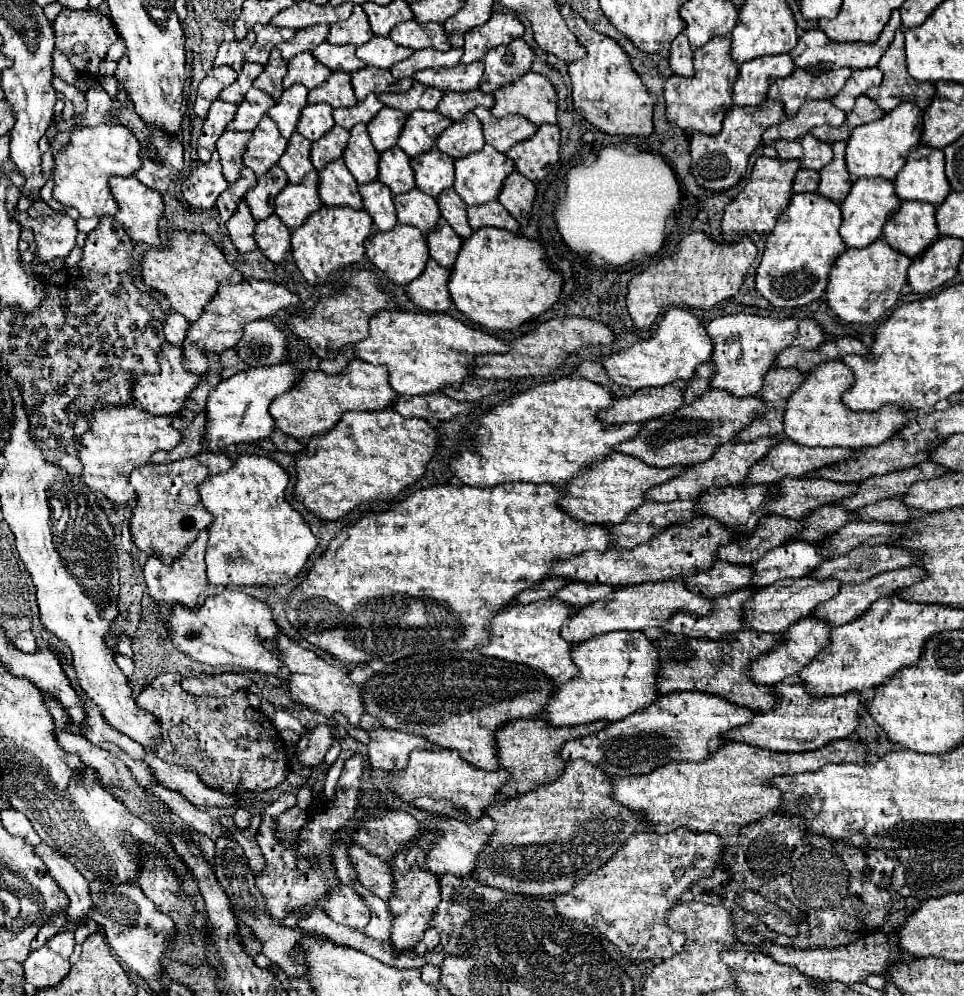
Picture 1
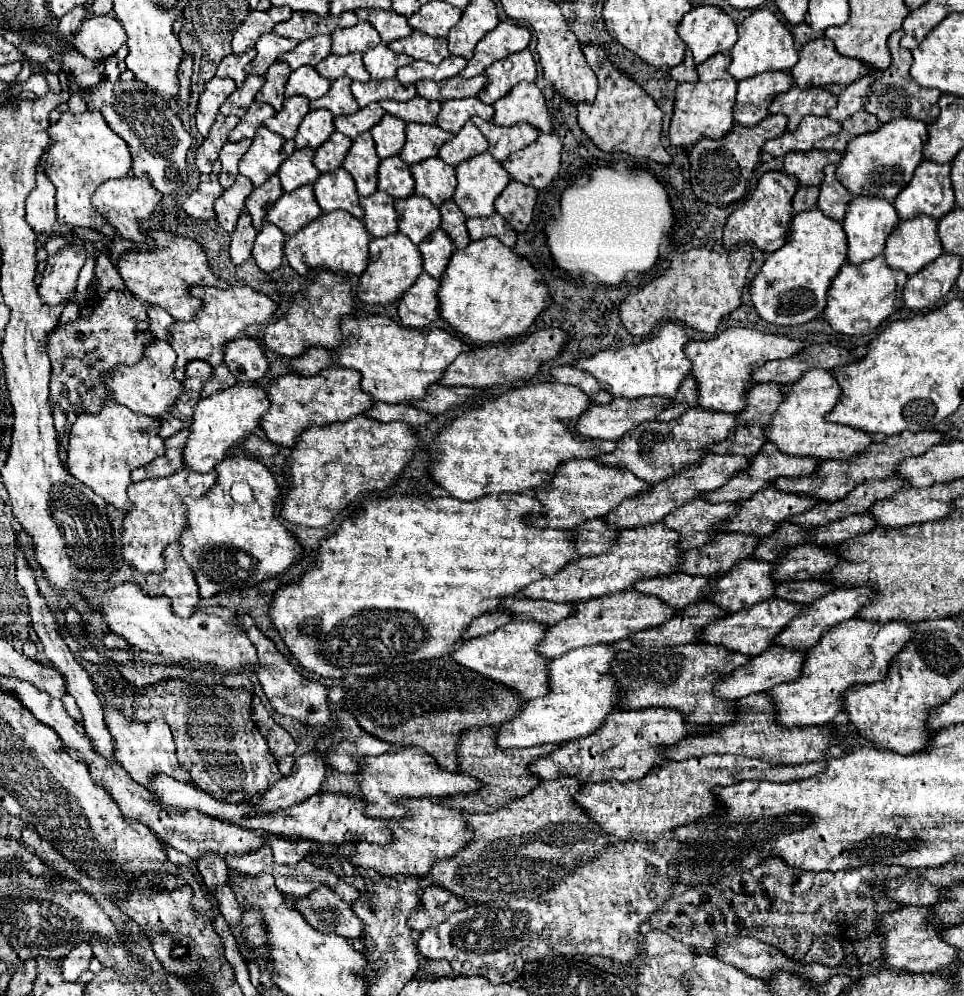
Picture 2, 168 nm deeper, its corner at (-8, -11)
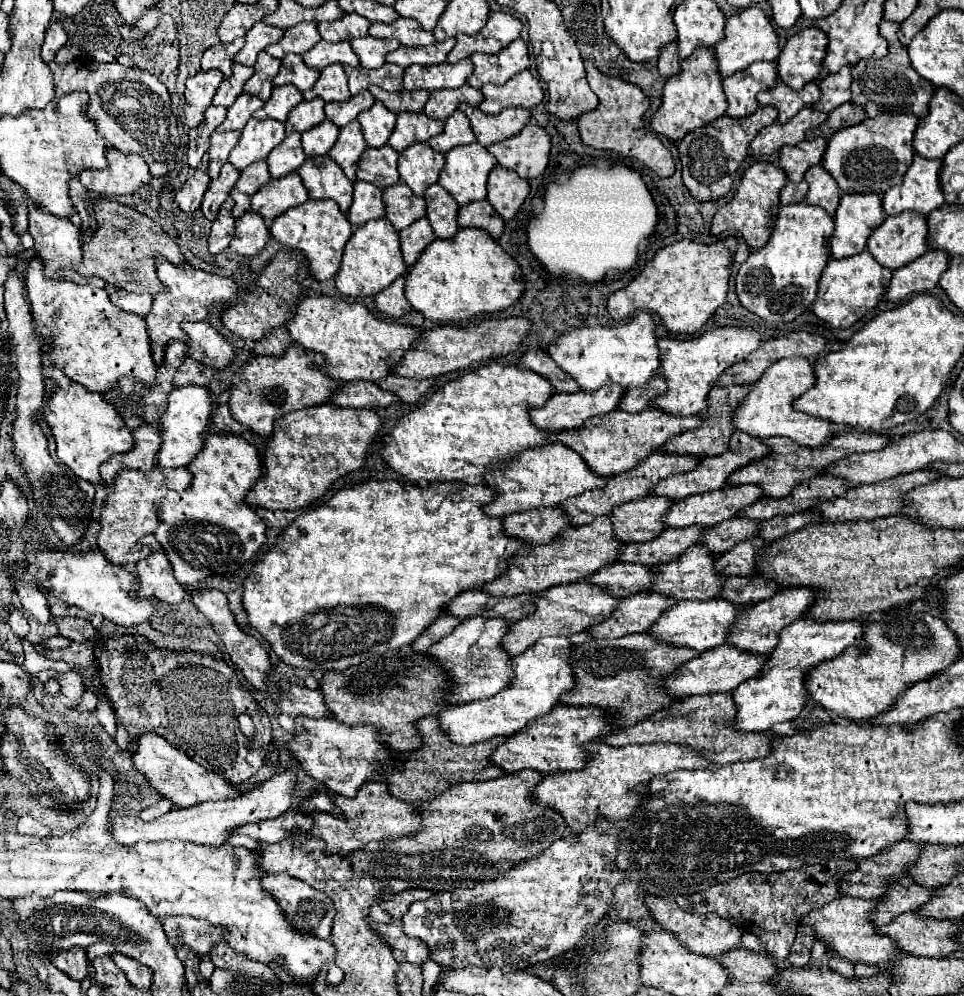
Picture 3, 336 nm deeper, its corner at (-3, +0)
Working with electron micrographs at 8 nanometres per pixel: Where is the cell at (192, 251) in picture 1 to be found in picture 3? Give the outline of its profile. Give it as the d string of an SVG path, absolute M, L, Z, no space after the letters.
M100 198L94 204L94 212L98 230L90 234L90 238L84 238L84 262L78 266L78 272L82 276L100 276L104 282L124 288L128 292L154 296L158 294L158 290L162 290L162 282L158 282L156 276L156 258L162 256L170 264L190 266L184 254L180 252L176 238L170 236L160 224L156 224L148 216L136 212L134 208L116 200Z

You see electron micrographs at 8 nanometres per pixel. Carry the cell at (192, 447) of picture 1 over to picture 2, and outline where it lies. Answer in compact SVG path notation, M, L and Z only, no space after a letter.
M187 429L175 433L173 437L165 439L165 455L157 457L155 461L151 461L147 467L139 467L135 469L131 475L133 483L143 481L143 479L151 479L151 477L167 477L173 475L175 471L179 471L183 467L183 445L187 439Z

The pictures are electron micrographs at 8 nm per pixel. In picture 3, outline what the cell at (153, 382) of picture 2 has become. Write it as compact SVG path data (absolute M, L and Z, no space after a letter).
M32 258L28 270L26 270L26 290L28 290L28 302L36 320L36 330L44 338L54 338L52 342L52 362L74 382L86 386L92 392L110 392L118 386L120 378L136 378L142 380L142 384L152 386L158 376L158 366L154 364L152 350L150 350L150 336L146 330L146 322L130 312L120 310L114 306L102 288L94 286L80 286L74 282L68 282L64 278L46 278L44 276L44 262L40 258Z

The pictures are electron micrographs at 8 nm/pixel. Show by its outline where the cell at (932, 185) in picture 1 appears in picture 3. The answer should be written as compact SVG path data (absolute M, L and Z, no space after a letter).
M914 156L910 170L906 172L900 186L890 188L882 196L882 208L886 214L900 214L904 210L914 210L928 216L932 210L944 204L944 194L940 186L942 162Z

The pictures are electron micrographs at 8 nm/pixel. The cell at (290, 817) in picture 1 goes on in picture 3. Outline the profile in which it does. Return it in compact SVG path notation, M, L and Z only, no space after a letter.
M410 888L410 890L404 890L404 892L398 892L398 894L392 894L390 898L386 898L380 908L390 912L394 920L402 920L402 914L406 914L408 906L414 904L416 900L426 900L430 898L432 892L430 890L420 890L420 888Z

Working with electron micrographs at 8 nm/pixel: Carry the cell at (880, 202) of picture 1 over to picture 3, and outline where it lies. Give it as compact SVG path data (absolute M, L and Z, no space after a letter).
M844 194L840 200L840 206L836 210L834 222L836 230L830 238L830 252L832 258L848 258L854 254L860 254L866 248L866 242L870 234L886 220L886 214L882 210L882 200L878 194Z

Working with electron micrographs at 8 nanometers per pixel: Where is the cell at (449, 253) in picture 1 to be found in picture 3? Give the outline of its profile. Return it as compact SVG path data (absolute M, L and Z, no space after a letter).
M426 218L416 220L414 224L410 224L408 228L404 228L400 232L400 244L402 244L402 256L406 266L410 268L412 264L416 264L416 260L420 258L420 254L436 240L436 234L432 232L432 226Z

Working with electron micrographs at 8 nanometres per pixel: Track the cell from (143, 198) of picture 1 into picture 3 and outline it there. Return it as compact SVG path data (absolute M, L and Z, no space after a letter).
M110 148L106 152L106 158L108 158L108 168L106 170L84 170L80 174L80 182L86 190L90 190L92 194L100 196L100 198L106 198L106 196L128 196L128 194L134 194L136 190L140 190L144 186L144 182L148 180L142 180L142 178L152 178L150 172L148 172L148 164L144 162L142 156L126 156L114 148Z

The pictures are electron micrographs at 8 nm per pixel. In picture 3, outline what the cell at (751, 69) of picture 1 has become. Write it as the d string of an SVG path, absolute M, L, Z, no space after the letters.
M754 62L746 70L740 70L724 78L724 94L728 100L726 114L732 118L750 116L758 108L756 94L778 84L778 70L772 62Z

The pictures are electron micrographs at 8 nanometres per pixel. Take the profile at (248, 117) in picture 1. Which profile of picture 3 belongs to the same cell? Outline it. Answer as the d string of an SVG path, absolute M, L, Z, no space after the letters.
M240 94L238 100L228 108L226 120L218 126L218 132L228 132L228 130L244 130L248 118L260 110L264 102L258 96L252 94Z

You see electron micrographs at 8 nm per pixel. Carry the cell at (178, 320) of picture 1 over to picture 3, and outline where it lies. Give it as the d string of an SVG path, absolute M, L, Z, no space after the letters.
M116 290L114 294L110 294L110 300L124 312L134 312L138 316L146 316L150 312L150 302L152 296L144 296L144 294L132 294L126 290Z

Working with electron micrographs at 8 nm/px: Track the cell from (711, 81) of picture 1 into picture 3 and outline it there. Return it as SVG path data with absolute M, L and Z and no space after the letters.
M696 48L692 56L680 62L680 68L680 74L668 78L664 86L662 106L650 120L654 132L670 140L680 140L690 130L702 128L722 118L728 106L722 92L722 76L718 72L718 58L714 56L714 48Z

